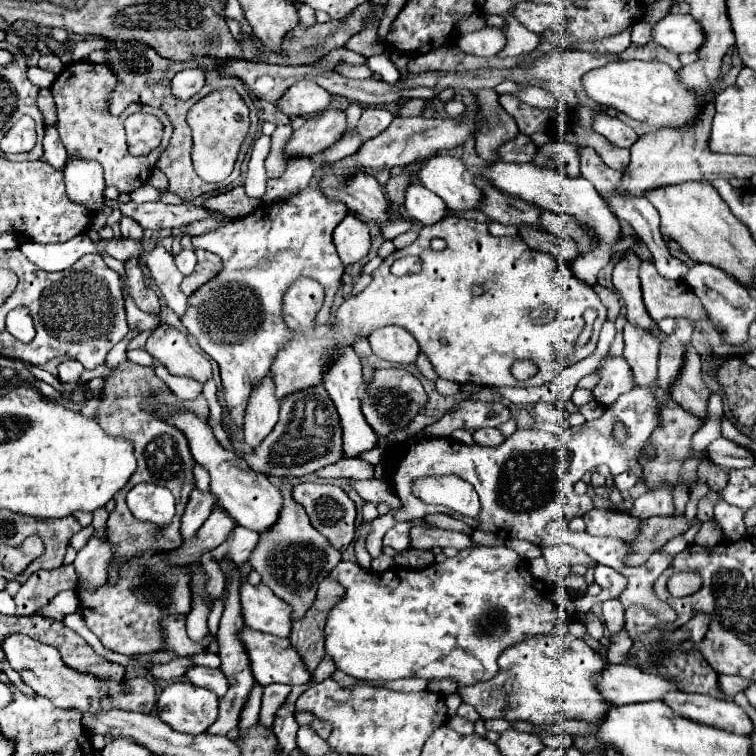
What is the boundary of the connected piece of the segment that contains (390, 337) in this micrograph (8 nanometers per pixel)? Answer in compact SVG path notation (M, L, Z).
M382 327L378 331L374 331L368 337L374 355L378 355L380 359L386 359L390 363L402 363L402 365L410 365L416 361L420 347L418 341L402 327Z

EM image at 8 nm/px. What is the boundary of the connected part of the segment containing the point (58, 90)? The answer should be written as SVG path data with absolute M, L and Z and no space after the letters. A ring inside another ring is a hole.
M76 61L66 65L52 85L52 95L58 107L58 133L70 157L98 161L104 169L106 185L116 187L118 193L132 193L134 189L138 189L148 181L156 157L160 157L160 153L168 145L168 139L172 135L172 123L161 109L138 103L130 104L119 116L110 115L108 93L112 93L112 89L116 87L114 83L116 83L116 73L112 73L108 65L96 65L88 61ZM140 111L156 115L160 119L164 125L164 139L162 145L154 149L150 155L134 157L128 153L126 132L122 123L128 116Z

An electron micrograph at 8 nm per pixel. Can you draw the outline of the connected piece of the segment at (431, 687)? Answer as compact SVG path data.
M430 681L428 683L428 691L434 691L434 693L440 693L440 695L450 695L450 693L456 693L458 685L454 681Z

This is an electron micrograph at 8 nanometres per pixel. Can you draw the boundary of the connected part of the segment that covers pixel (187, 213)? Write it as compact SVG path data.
M106 199L108 207L118 207L122 215L134 217L142 225L142 229L178 229L184 227L192 221L204 219L204 217L216 217L216 213L206 213L204 207L194 207L190 203L180 203L180 205L164 205L164 203L122 203L118 205L116 201Z

